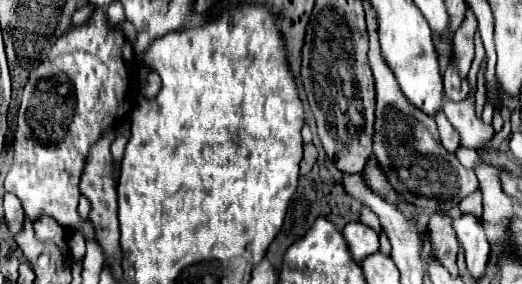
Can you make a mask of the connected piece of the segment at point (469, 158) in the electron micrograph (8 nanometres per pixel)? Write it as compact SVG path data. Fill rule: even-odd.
M464 146L463 148L459 148L457 150L456 157L460 161L460 163L468 169L474 169L478 164L483 162L477 151L466 151L466 147ZM461 150L463 150L463 152L461 152Z

